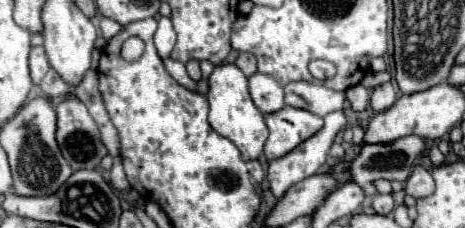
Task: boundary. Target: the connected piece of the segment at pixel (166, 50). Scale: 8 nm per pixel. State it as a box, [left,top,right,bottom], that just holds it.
[155,17,175,59]

